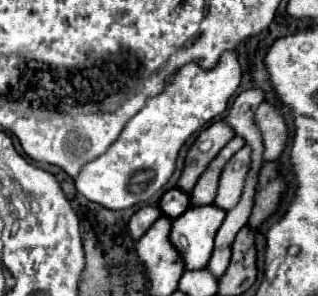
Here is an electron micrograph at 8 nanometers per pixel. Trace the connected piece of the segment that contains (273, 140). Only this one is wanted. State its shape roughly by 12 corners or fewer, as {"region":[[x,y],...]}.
{"region":[[260,103],[254,123],[262,133],[264,161],[276,161],[286,145],[282,115]]}

